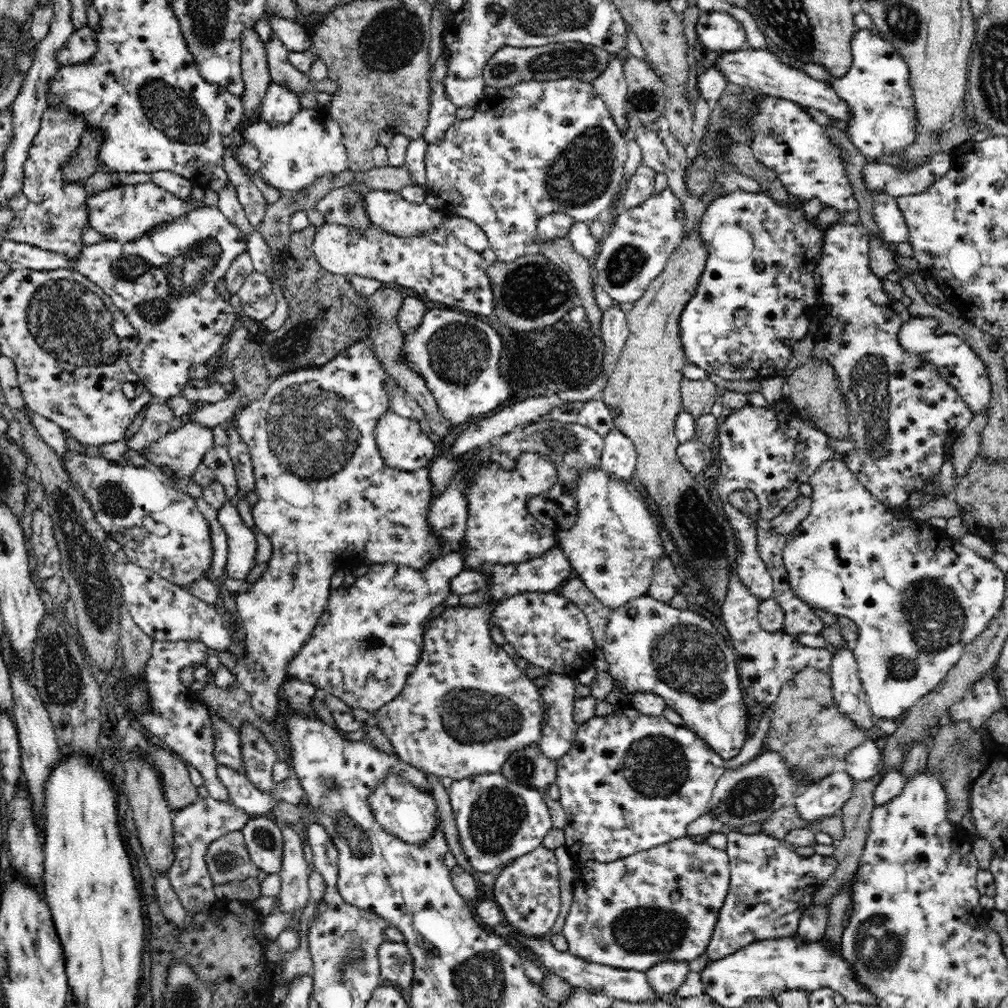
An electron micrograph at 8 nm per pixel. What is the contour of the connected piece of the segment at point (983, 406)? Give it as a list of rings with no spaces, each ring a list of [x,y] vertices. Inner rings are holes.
[[[911,317],[898,330],[898,343],[904,347],[904,351],[920,356],[921,360],[928,363],[930,367],[936,368],[937,372],[941,373],[940,375],[958,391],[964,402],[968,404],[968,410],[972,416],[980,413],[988,415],[991,401],[988,368],[965,340],[942,328],[935,317]]]

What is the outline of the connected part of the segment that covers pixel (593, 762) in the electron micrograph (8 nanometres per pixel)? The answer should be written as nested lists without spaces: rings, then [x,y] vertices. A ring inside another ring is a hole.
[[[622,704],[617,707],[613,714],[608,716],[594,716],[591,720],[586,721],[578,728],[576,739],[572,742],[572,748],[564,756],[556,760],[557,762],[557,780],[560,791],[560,804],[563,806],[567,822],[563,828],[566,836],[565,847],[574,861],[583,862],[587,860],[597,860],[602,863],[609,863],[613,860],[623,859],[636,854],[667,844],[672,840],[687,837],[686,830],[690,822],[700,818],[702,814],[708,811],[708,804],[712,798],[713,790],[726,771],[724,768],[724,759],[720,754],[712,751],[692,730],[668,722],[662,716],[646,716],[634,710],[628,704]]]

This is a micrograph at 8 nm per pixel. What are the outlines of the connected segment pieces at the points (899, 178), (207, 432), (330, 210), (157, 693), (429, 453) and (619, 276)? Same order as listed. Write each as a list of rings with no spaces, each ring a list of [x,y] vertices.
[[[936,151],[932,158],[912,170],[899,172],[890,164],[867,162],[863,166],[862,178],[868,192],[886,191],[893,197],[924,192],[934,181],[949,169],[950,155]]]
[[[187,421],[175,431],[170,431],[164,438],[156,440],[140,450],[142,456],[147,458],[152,465],[158,467],[168,467],[172,469],[172,475],[176,477],[176,486],[183,493],[196,499],[203,494],[203,487],[193,481],[192,475],[196,467],[201,463],[204,454],[214,445],[214,432],[202,423]]]
[[[350,183],[330,189],[315,204],[316,212],[324,216],[324,223],[366,228],[373,223],[366,213],[364,194],[370,190],[366,185]]]
[[[153,640],[150,658],[144,668],[144,679],[148,687],[149,708],[138,714],[140,724],[172,746],[187,765],[193,766],[204,778],[203,786],[208,794],[220,802],[229,802],[228,791],[217,776],[218,764],[214,759],[215,733],[209,708],[201,704],[196,694],[180,681],[180,670],[186,666],[198,666],[210,655],[211,651],[200,640]]]
[[[391,410],[381,414],[373,434],[384,462],[392,468],[408,472],[418,470],[418,468],[428,468],[436,456],[434,442],[422,432],[418,421],[404,418]]]
[[[670,188],[654,193],[634,208],[622,209],[615,216],[592,262],[598,273],[598,286],[614,303],[634,303],[644,296],[645,289],[664,271],[669,256],[680,246],[684,238],[684,216],[679,197]]]

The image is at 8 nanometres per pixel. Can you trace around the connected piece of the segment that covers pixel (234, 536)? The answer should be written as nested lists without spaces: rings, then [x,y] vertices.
[[[223,504],[217,511],[217,520],[228,535],[228,556],[225,564],[228,578],[245,579],[256,556],[256,534],[251,528],[246,528],[236,506]]]

